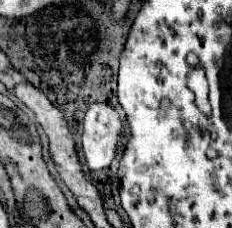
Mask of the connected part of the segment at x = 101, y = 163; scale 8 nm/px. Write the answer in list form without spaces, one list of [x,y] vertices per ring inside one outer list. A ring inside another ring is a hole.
[[[92,104],[84,118],[84,156],[90,170],[100,170],[112,164],[118,154],[118,142],[124,132],[120,116],[108,104]]]

